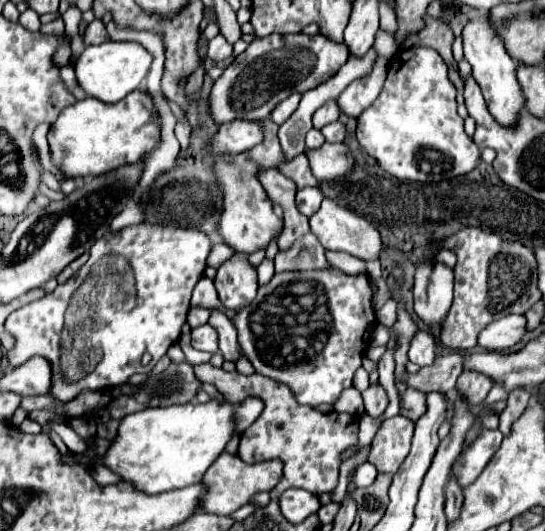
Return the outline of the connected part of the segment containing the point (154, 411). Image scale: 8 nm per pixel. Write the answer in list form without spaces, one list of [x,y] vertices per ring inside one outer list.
[[[213,398],[207,404],[189,402],[185,406],[145,408],[129,414],[121,420],[117,436],[103,456],[103,464],[119,474],[123,482],[129,482],[135,490],[145,494],[159,494],[197,484],[235,432],[233,414],[233,404],[219,404]]]

